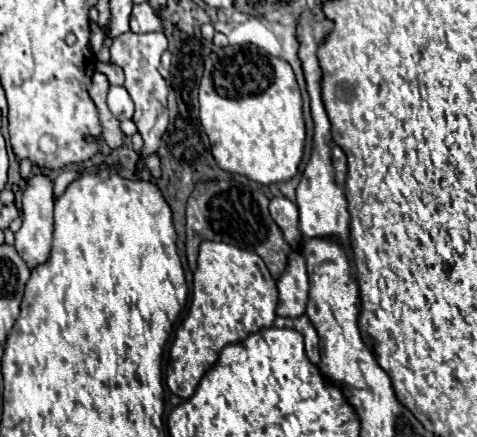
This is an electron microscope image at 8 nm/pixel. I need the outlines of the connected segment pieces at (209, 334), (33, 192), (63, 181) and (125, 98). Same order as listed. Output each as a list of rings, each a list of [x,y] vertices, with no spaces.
[[[202,241],[198,253],[198,269],[194,271],[192,305],[188,317],[176,331],[170,349],[170,369],[166,383],[170,391],[182,399],[192,397],[202,375],[216,363],[222,347],[244,341],[250,333],[272,327],[276,319],[278,289],[264,261],[246,249],[228,243]]]
[[[36,175],[28,181],[24,195],[22,195],[22,227],[16,233],[16,251],[24,259],[24,263],[34,269],[48,261],[50,249],[52,249],[52,231],[54,231],[54,219],[52,219],[54,199],[52,199],[52,181],[46,175]]]
[[[60,171],[60,173],[54,177],[54,199],[58,199],[58,197],[66,191],[66,187],[68,187],[72,181],[76,181],[80,175],[82,175],[80,171]]]
[[[110,87],[108,91],[108,107],[114,113],[116,119],[132,119],[134,115],[134,103],[124,87]]]

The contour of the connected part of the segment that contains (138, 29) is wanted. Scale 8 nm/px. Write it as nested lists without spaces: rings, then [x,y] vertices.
[[[148,3],[134,5],[130,15],[130,31],[132,33],[150,33],[150,31],[162,31],[162,19],[152,11]]]

